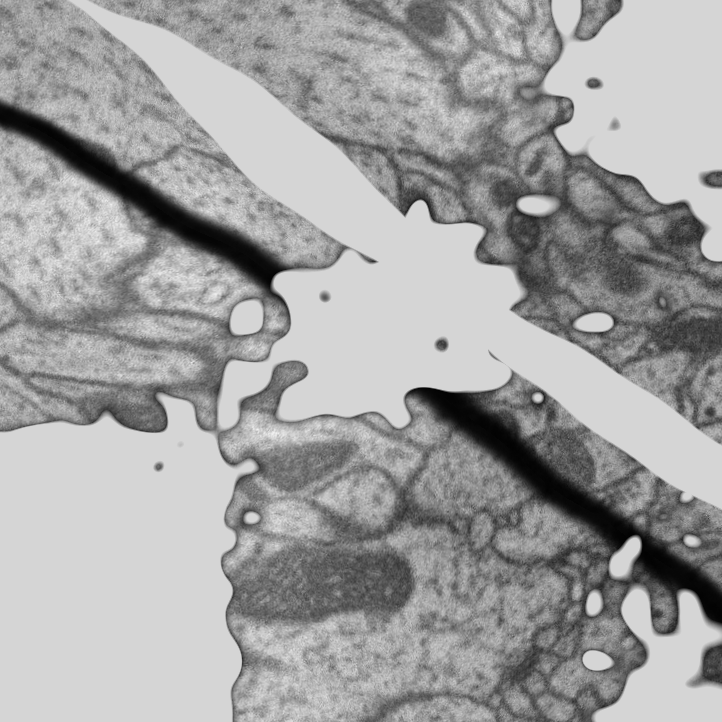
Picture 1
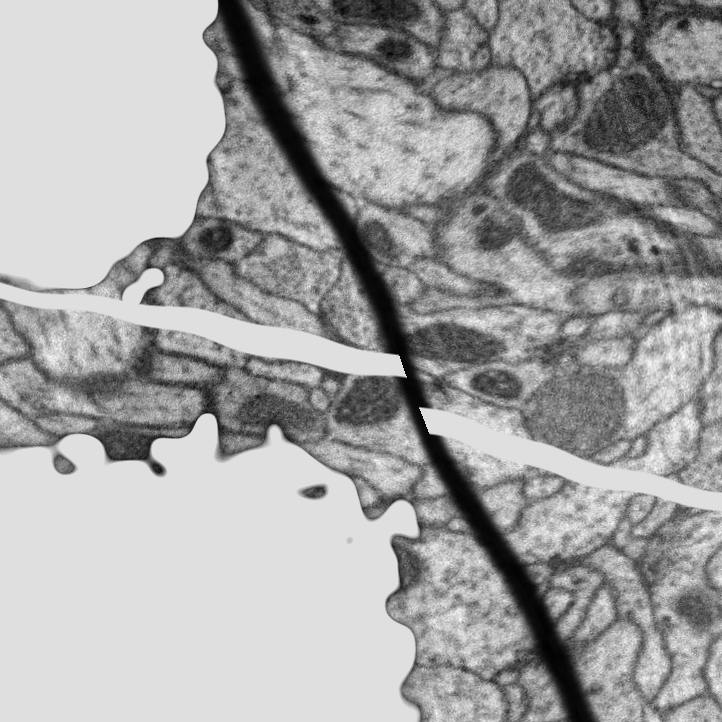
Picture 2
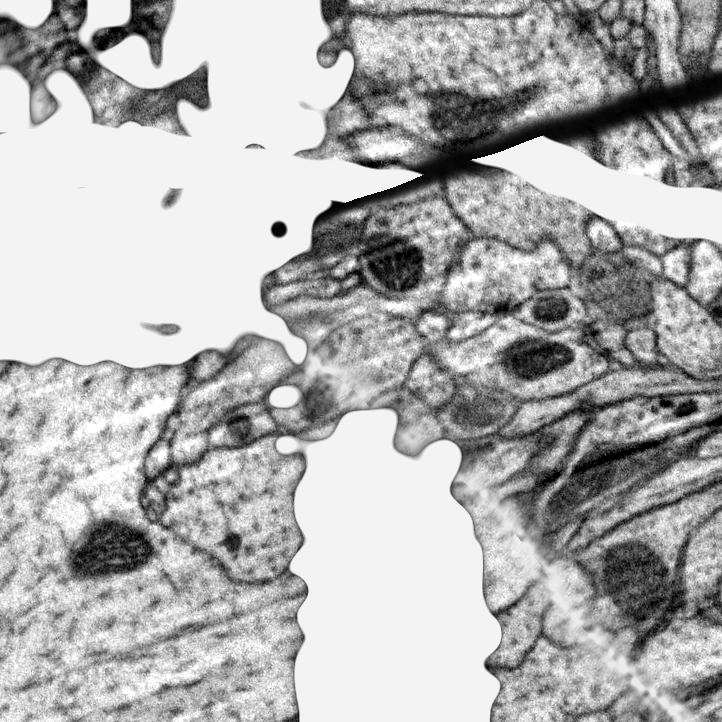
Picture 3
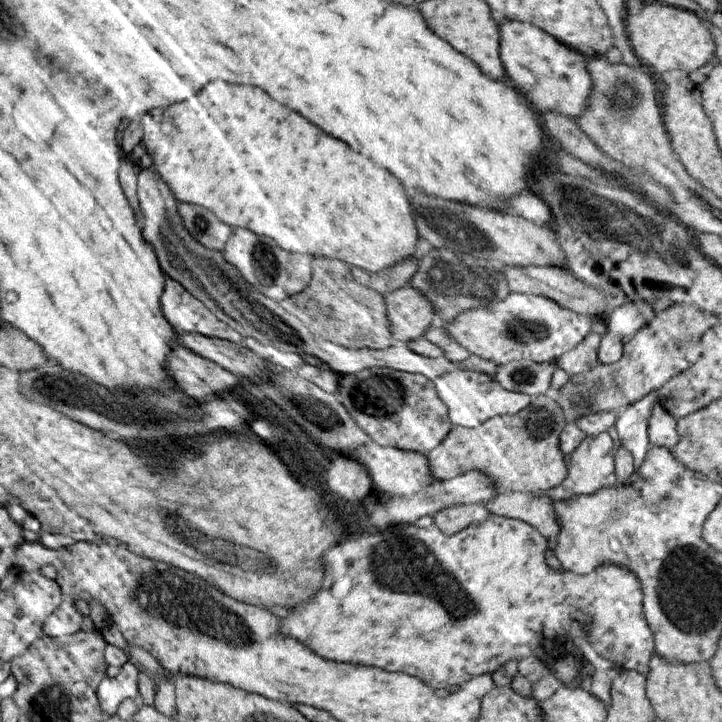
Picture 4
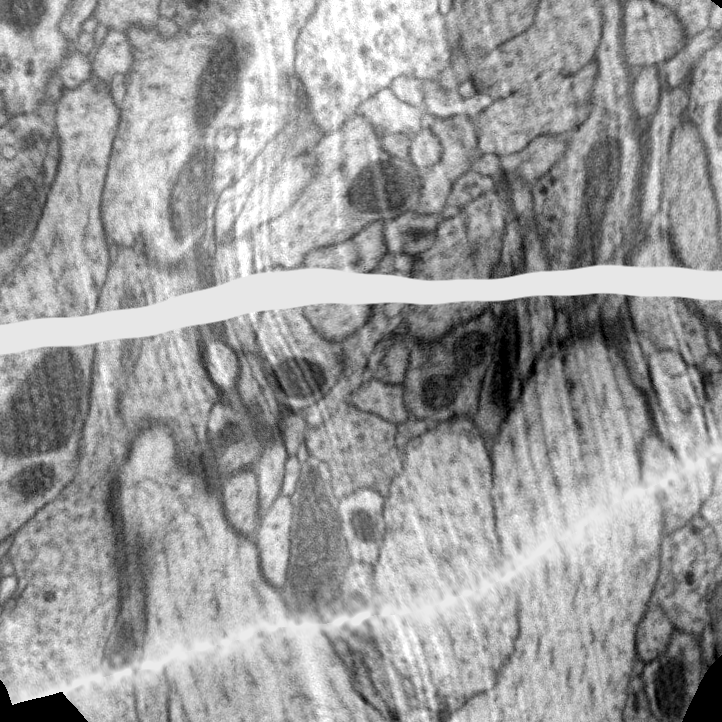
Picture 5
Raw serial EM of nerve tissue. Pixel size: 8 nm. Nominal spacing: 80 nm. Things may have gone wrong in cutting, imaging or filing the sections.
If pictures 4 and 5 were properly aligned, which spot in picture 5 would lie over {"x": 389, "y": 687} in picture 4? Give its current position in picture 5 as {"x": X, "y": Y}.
{"x": 103, "y": 131}

